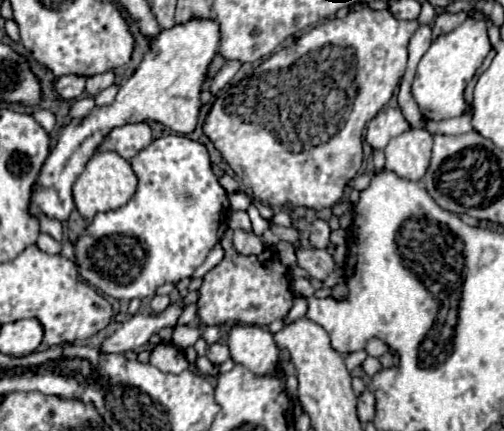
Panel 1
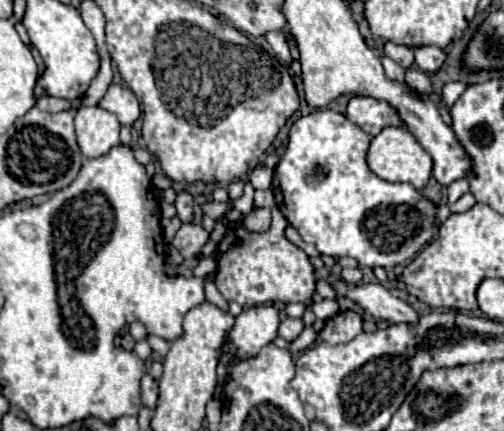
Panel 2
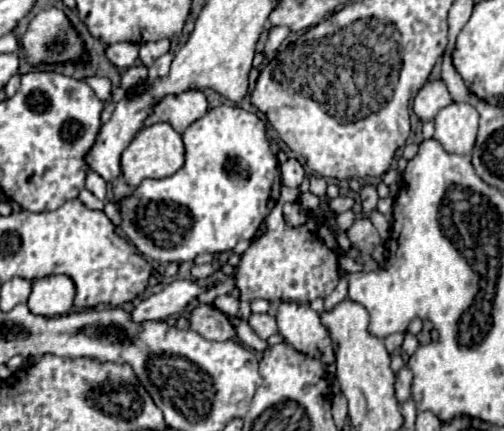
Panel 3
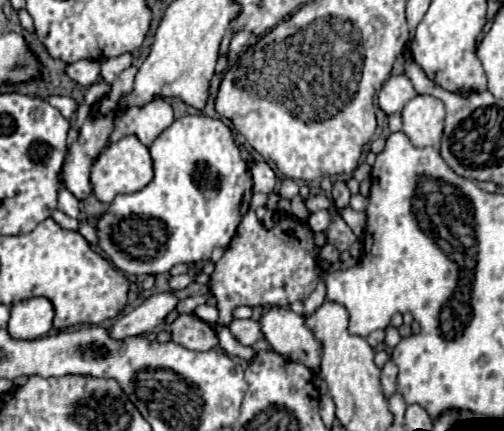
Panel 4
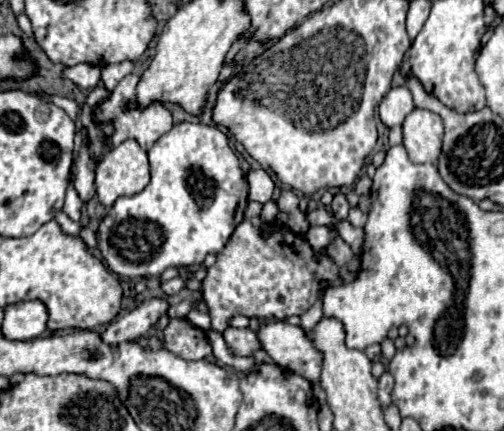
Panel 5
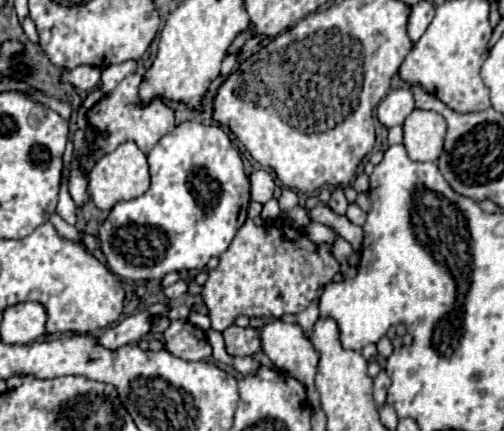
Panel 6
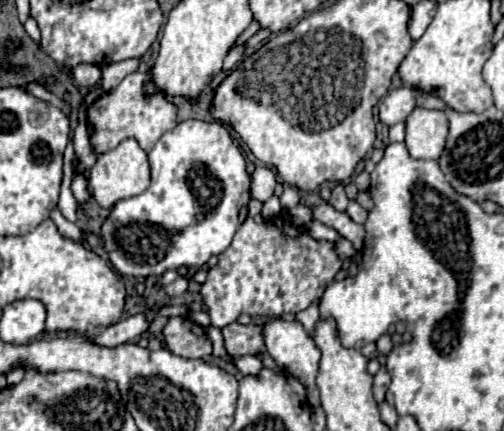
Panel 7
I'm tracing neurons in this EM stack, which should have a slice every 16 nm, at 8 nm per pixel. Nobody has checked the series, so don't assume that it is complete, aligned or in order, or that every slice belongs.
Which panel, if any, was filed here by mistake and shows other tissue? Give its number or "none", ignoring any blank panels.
none

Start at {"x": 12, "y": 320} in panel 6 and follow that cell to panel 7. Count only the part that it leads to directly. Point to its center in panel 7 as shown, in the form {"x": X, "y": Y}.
{"x": 22, "y": 321}

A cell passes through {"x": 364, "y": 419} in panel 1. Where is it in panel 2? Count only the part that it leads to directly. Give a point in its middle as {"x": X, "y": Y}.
{"x": 149, "y": 392}

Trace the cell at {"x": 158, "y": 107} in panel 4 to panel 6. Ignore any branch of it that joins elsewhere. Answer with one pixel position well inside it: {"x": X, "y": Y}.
{"x": 121, "y": 115}

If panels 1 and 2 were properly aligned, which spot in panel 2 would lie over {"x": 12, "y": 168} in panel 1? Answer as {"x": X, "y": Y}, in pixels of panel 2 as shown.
{"x": 490, "y": 139}

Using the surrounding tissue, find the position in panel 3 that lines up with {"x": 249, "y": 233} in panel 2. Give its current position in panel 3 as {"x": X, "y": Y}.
{"x": 304, "y": 229}

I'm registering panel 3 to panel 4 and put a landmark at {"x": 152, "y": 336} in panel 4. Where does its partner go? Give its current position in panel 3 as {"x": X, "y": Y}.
{"x": 170, "y": 322}

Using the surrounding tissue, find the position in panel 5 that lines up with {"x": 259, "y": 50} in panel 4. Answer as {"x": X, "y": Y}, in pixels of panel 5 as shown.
{"x": 265, "y": 61}

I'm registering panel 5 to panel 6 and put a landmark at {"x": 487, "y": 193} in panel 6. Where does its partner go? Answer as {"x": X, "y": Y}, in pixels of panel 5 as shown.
{"x": 486, "y": 194}

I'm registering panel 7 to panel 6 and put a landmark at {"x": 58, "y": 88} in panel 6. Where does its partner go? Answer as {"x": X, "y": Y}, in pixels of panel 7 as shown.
{"x": 59, "y": 85}

